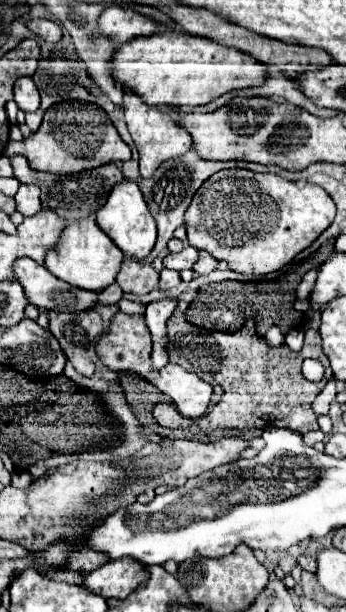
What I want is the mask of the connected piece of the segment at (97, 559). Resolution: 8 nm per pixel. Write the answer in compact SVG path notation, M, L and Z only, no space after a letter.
M74 548L74 552L70 552L70 558L66 562L66 570L72 570L72 572L90 572L90 570L96 570L98 566L106 564L110 558L102 552L94 552L94 550L82 550L82 548Z

